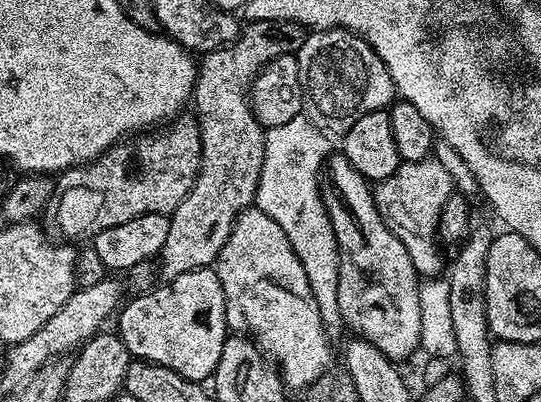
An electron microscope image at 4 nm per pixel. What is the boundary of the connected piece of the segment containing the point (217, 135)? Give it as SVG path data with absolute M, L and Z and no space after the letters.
M250 21L239 30L238 38L201 56L192 96L193 114L198 121L202 142L198 176L188 197L184 197L174 214L169 216L168 237L164 237L164 245L160 245L151 259L130 268L131 292L152 291L184 273L210 267L217 260L236 217L254 203L264 161L266 132L254 116L244 89L249 88L259 71L276 61L276 57L297 53L307 34L307 28L296 21Z

